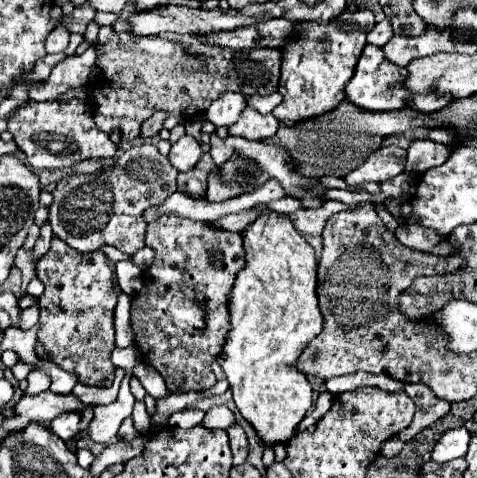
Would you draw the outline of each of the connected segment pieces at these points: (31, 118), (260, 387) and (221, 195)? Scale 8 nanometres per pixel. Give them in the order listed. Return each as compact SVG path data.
M82 99L62 101L26 101L8 119L8 131L16 145L26 153L32 167L72 167L84 159L108 159L118 153L110 137L96 129L92 121L92 107Z
M264 203L254 207L260 215L246 225L240 235L244 243L244 269L236 275L234 287L228 295L228 311L230 311L230 329L226 333L224 345L220 355L216 357L218 365L222 367L230 389L234 393L234 403L240 409L242 417L252 423L258 431L260 439L266 445L286 443L292 435L296 425L304 419L306 411L312 405L312 385L304 373L296 367L296 361L308 341L322 331L324 317L320 313L318 297L316 297L316 255L314 247L296 231L292 219L284 213L270 211Z
M210 173L208 175L208 191L206 191L206 201L224 201L224 199L230 199L230 197L236 197L240 195L240 189L236 183L222 183L220 181L220 175L216 173Z

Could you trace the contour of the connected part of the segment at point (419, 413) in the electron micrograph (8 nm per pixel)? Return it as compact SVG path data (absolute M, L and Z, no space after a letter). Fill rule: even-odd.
M406 383L404 391L416 403L416 415L414 415L412 423L398 433L398 437L402 441L410 441L418 431L422 431L424 427L432 425L442 415L446 415L448 409L450 409L450 403L444 403L444 401L436 399L434 393L432 393L432 389L428 389L426 385L420 385L420 383L416 383L416 385L414 383Z

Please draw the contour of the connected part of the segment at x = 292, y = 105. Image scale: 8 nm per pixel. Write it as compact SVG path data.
M344 9L328 25L296 23L294 33L282 45L282 73L278 91L284 95L282 103L272 111L278 121L302 121L322 115L344 101L344 85L352 79L352 69L366 45L368 31L376 25L370 9Z

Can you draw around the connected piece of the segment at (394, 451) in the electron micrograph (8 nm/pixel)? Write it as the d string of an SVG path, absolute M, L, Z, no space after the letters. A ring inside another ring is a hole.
M392 437L390 441L384 443L384 447L382 447L380 453L386 455L386 457L394 457L394 455L398 455L402 451L402 447L404 447L404 443L398 437Z

